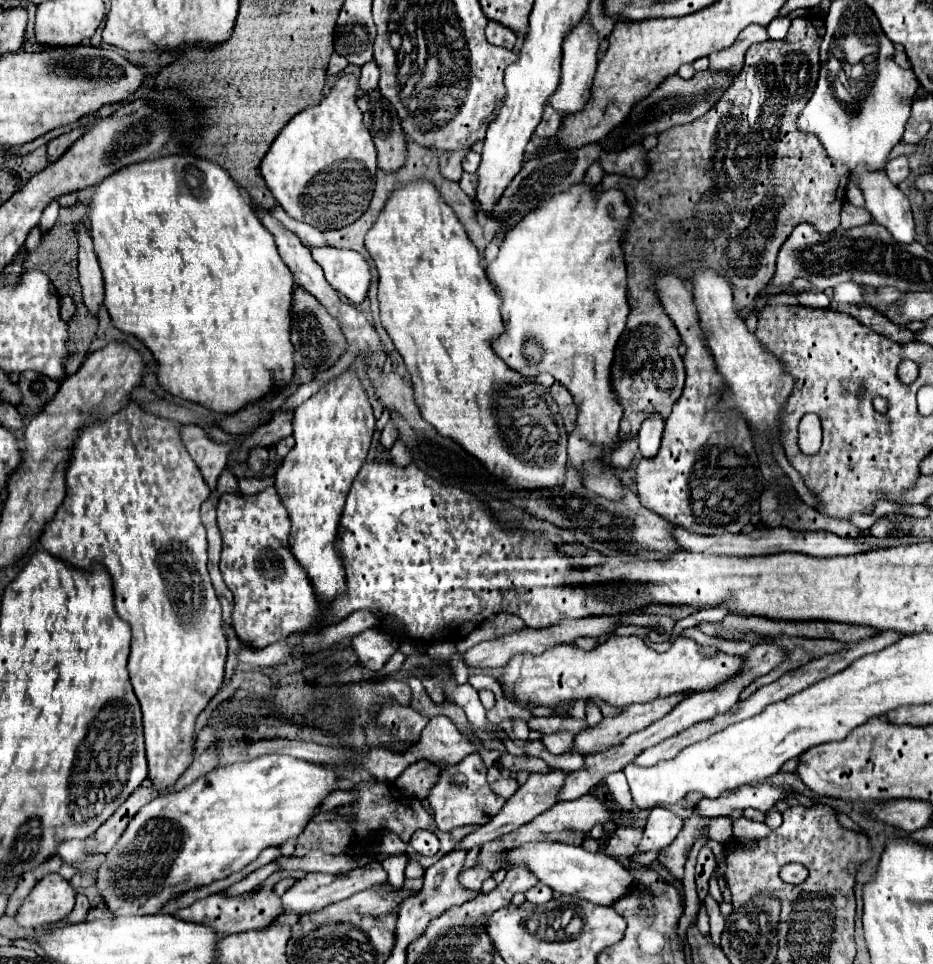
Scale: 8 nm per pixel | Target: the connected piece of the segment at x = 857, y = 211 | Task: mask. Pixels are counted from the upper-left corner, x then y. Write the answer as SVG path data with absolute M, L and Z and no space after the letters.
M846 204L842 207L842 214L840 214L840 226L842 228L862 226L862 224L868 224L870 220L872 220L872 216L864 208L852 206L852 204Z

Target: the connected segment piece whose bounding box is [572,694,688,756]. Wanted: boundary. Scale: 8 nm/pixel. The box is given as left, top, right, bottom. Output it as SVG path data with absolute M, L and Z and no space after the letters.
M688 694L656 698L656 700L644 702L644 704L632 704L620 716L604 718L596 728L588 728L588 730L582 730L580 734L576 734L572 752L578 752L582 756L604 752L606 748L620 744L630 734L640 732L640 730L648 728L650 724L654 724L656 720L664 718L684 698L688 698Z

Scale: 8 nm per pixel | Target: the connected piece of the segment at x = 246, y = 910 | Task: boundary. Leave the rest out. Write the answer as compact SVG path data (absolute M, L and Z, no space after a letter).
M300 870L274 872L270 878L266 878L266 880L258 886L256 894L252 894L252 896L248 896L248 898L244 898L244 896L228 898L228 896L222 896L222 894L212 894L212 896L206 896L206 898L202 898L202 900L196 900L196 902L194 902L192 906L188 906L188 908L176 910L174 916L176 916L176 918L184 918L184 920L188 920L188 918L200 918L200 924L212 926L212 928L218 932L220 938L222 938L222 936L228 936L228 934L240 934L240 932L246 932L246 930L260 930L260 928L270 926L270 924L280 916L280 912L282 912L282 900L280 900L280 896L274 894L276 882L282 880L282 878L290 877L300 880L305 876L306 873Z

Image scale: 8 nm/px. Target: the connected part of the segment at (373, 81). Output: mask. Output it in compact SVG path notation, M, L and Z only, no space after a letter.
M368 62L362 66L362 74L360 74L360 90L362 92L372 92L378 88L378 66L376 62Z

